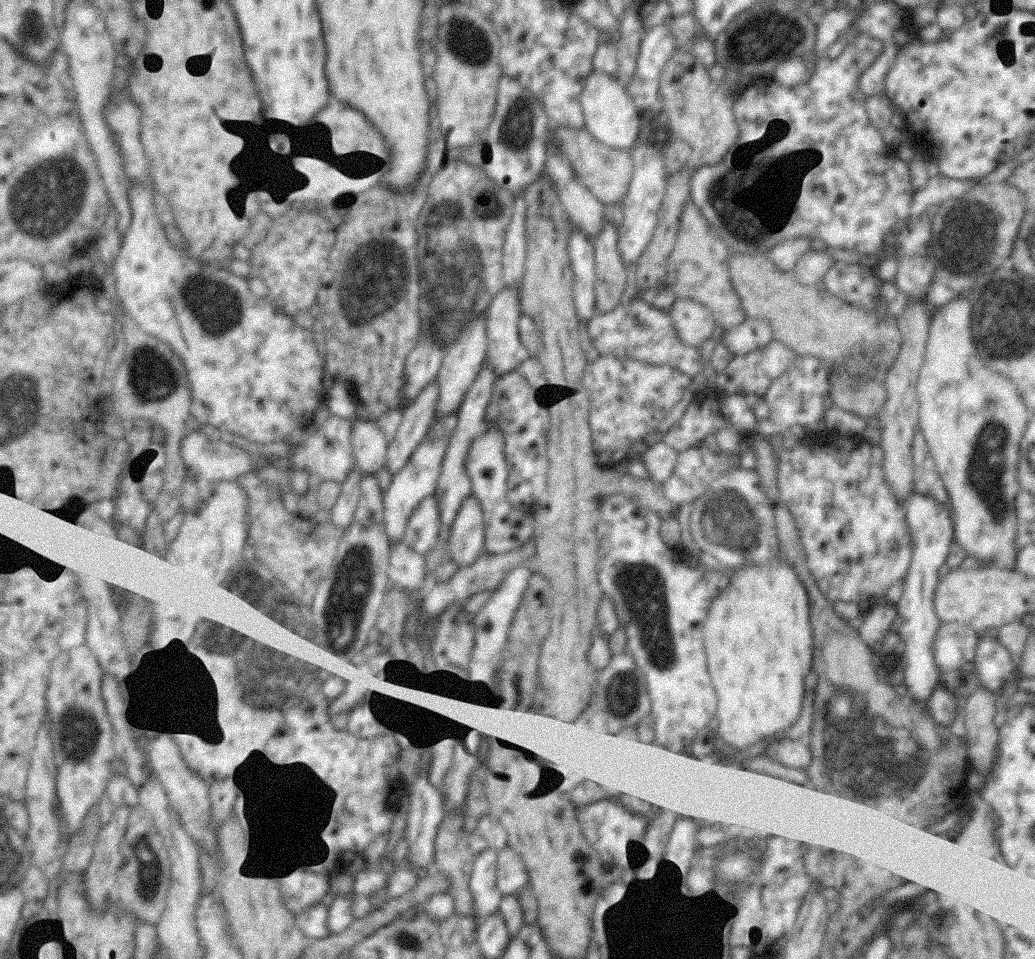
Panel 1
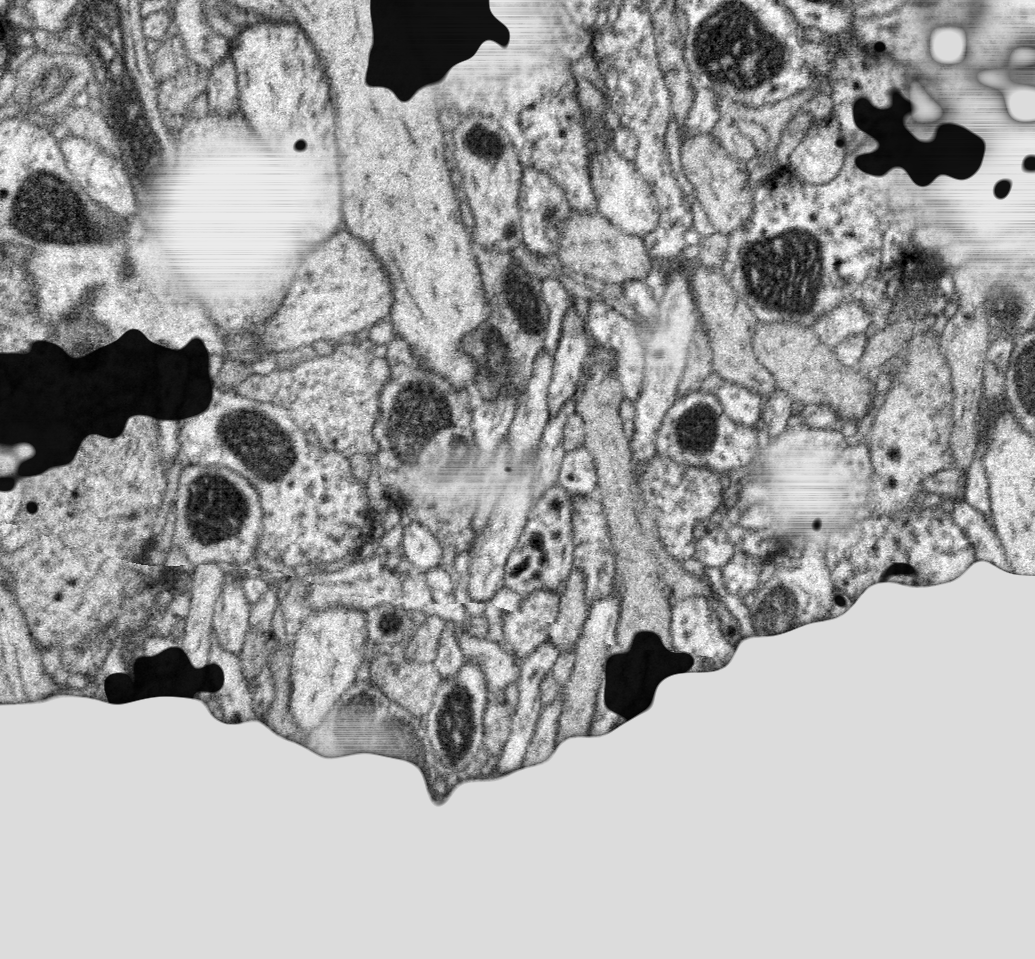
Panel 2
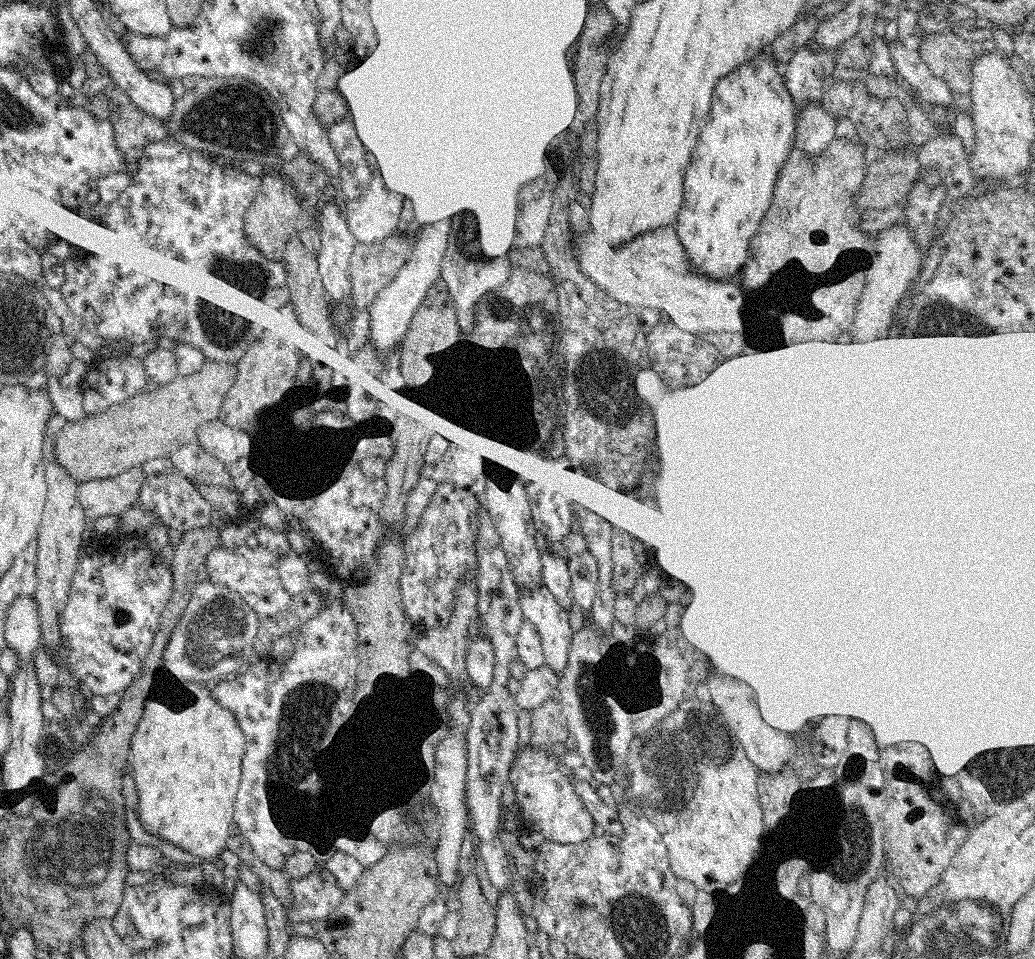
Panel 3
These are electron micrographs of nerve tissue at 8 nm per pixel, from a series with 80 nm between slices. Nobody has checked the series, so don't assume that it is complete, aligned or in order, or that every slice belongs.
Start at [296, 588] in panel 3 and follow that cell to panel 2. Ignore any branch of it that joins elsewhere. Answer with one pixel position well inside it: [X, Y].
[714, 549]

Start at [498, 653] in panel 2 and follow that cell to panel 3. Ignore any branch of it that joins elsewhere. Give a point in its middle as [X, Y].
[536, 688]

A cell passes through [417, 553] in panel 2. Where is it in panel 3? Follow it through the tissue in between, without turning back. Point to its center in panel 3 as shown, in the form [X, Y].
[583, 569]

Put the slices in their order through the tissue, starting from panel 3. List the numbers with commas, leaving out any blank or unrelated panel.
3, 1, 2

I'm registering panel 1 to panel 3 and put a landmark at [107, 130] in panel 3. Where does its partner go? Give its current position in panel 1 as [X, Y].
[889, 51]

